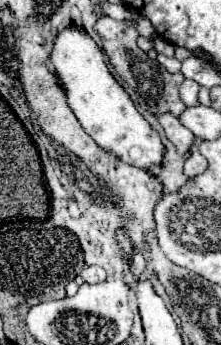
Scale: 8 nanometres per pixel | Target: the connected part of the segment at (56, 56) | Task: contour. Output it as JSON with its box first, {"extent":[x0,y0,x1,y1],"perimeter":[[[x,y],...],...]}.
{"extent":[50,25,164,169],"perimeter":[[[70,25],[58,33],[54,41],[54,49],[50,55],[56,77],[60,79],[62,89],[66,91],[68,105],[84,131],[108,153],[114,153],[120,161],[130,163],[140,169],[150,169],[160,165],[164,155],[164,147],[160,143],[158,133],[148,125],[148,121],[136,111],[132,99],[122,89],[122,85],[110,75],[102,49],[94,43],[94,39],[80,31],[80,27]]]}

